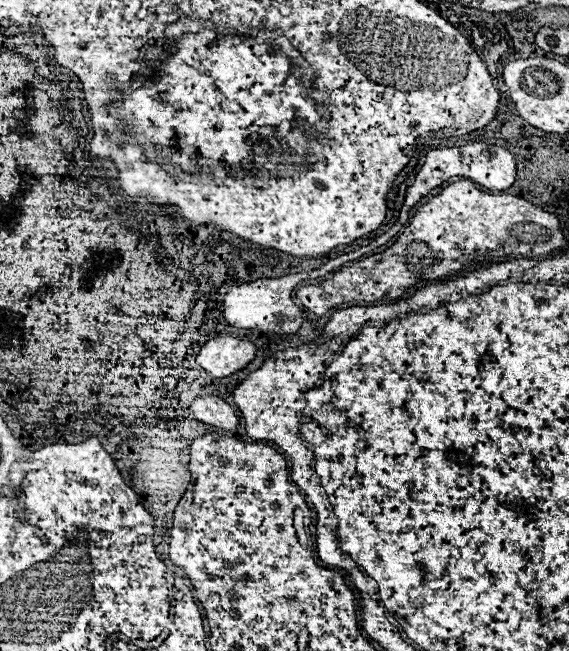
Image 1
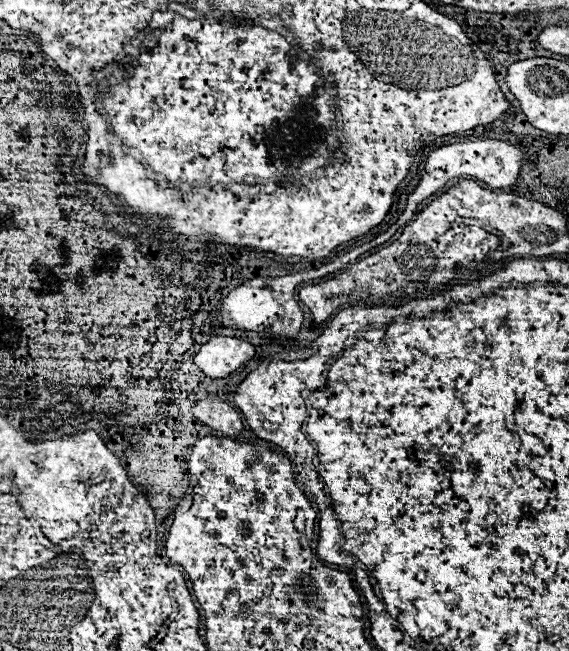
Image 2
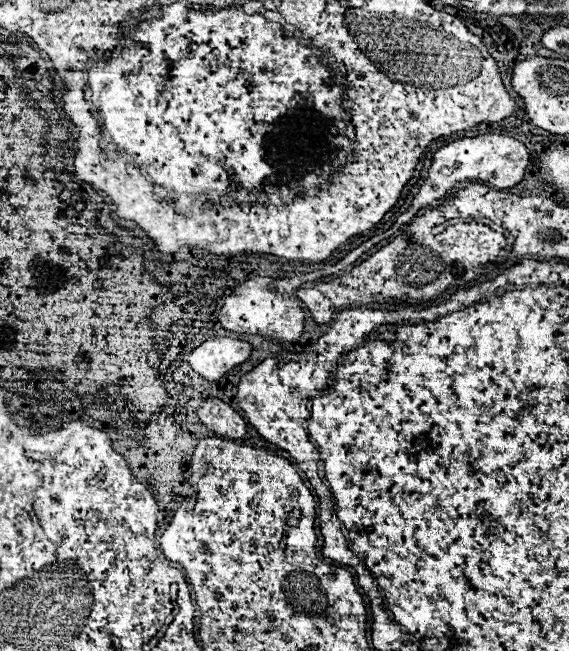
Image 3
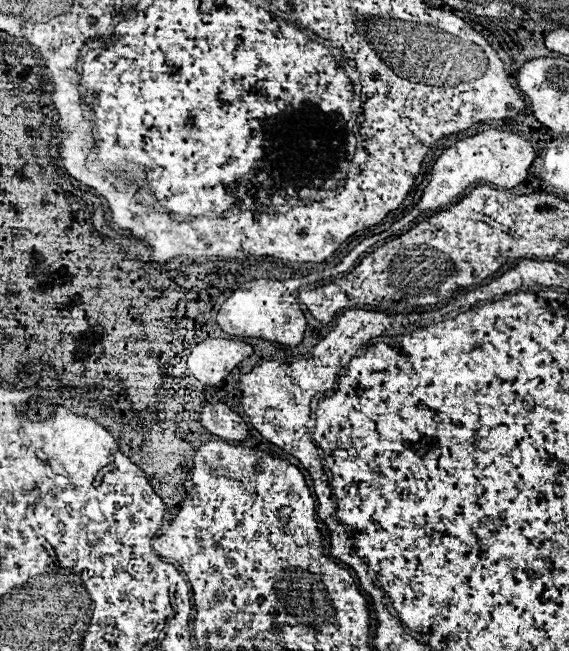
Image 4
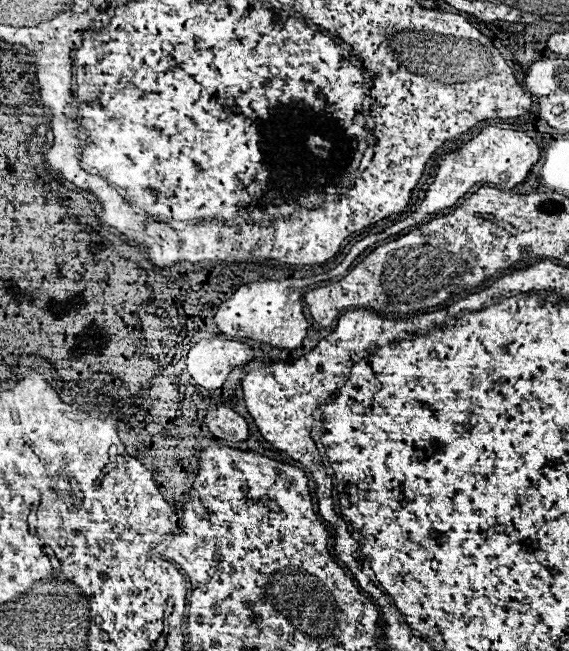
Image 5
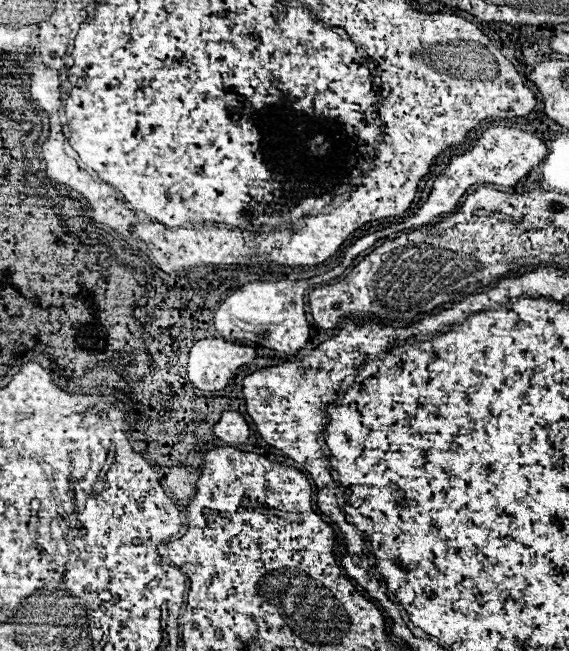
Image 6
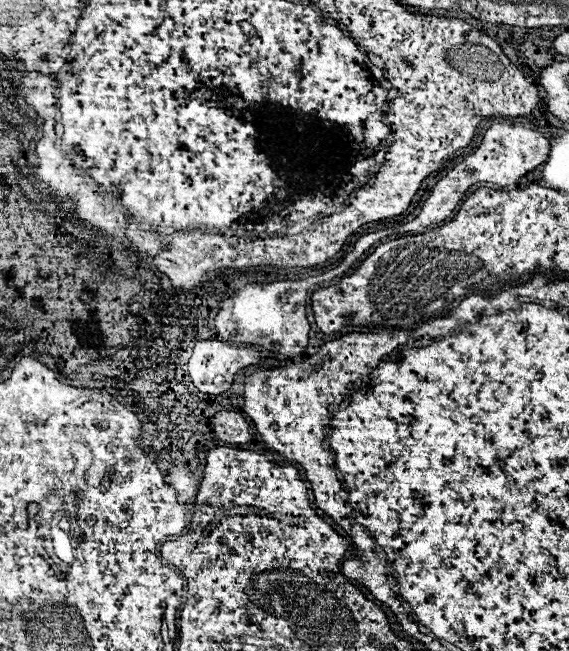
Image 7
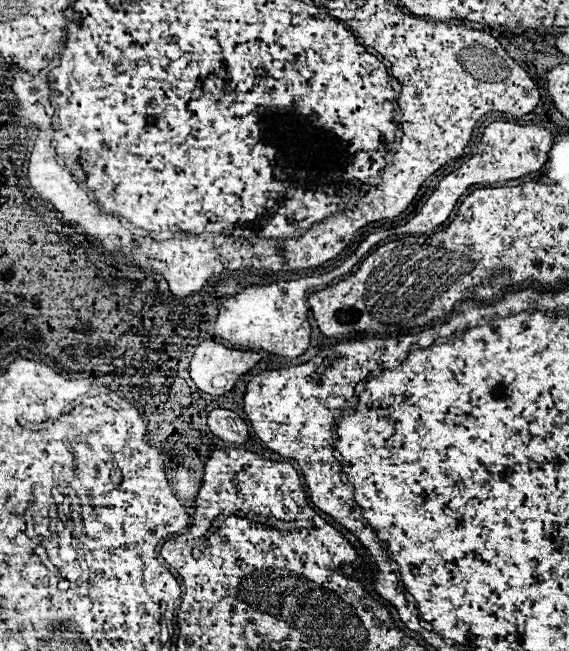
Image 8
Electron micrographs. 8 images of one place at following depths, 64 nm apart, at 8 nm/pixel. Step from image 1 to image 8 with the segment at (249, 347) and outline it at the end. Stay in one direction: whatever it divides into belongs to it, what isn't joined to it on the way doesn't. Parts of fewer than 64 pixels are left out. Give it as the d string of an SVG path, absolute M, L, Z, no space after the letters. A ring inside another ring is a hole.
M204 340L198 344L192 362L190 376L194 384L212 396L222 396L234 388L238 378L260 362L258 352L232 350L220 342Z

